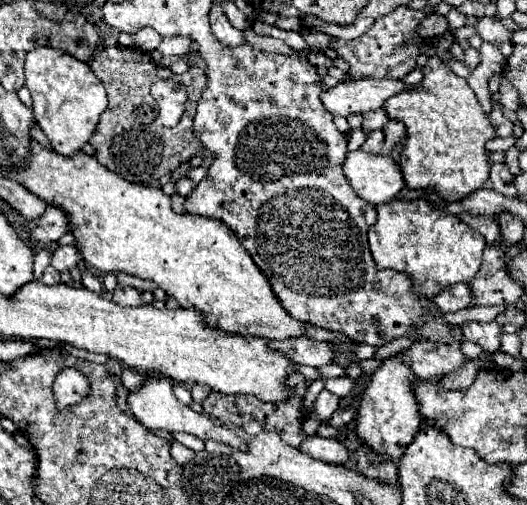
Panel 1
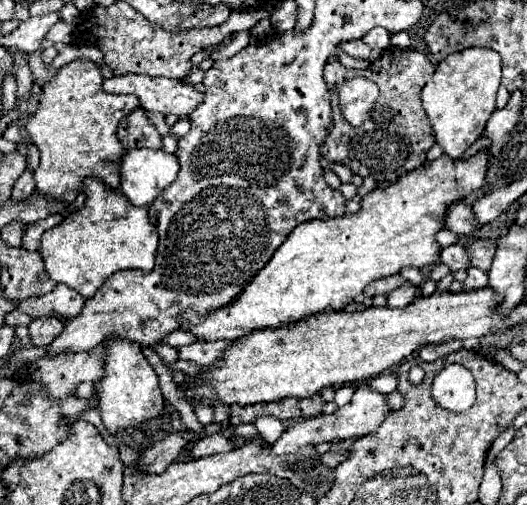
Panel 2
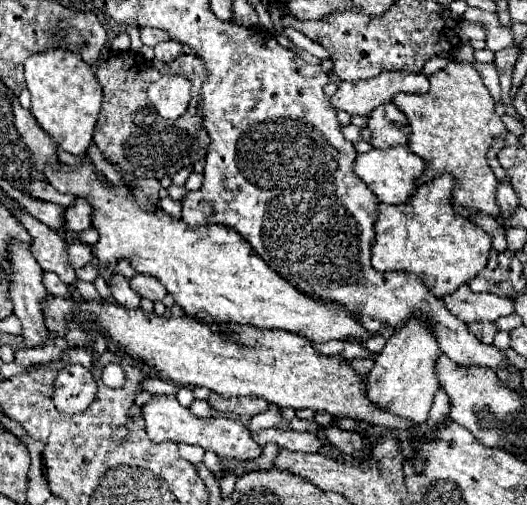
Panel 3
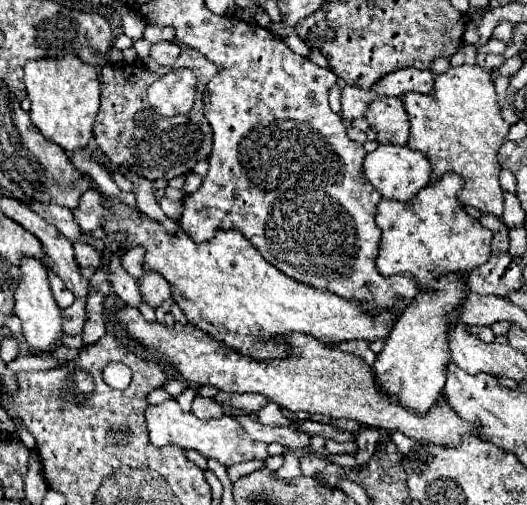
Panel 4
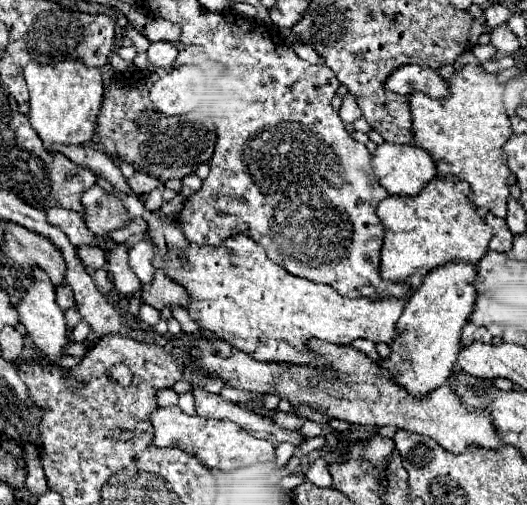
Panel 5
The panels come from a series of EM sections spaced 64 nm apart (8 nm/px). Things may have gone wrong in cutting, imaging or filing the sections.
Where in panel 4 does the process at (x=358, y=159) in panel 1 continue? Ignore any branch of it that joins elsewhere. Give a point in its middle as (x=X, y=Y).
(x=400, y=173)

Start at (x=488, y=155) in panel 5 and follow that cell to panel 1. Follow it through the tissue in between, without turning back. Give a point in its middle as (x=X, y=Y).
(x=448, y=129)

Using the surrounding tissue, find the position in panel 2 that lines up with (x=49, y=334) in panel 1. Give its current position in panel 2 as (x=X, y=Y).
(x=477, y=334)

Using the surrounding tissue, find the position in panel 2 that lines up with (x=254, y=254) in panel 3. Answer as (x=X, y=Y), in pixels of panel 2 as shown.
(x=272, y=254)

